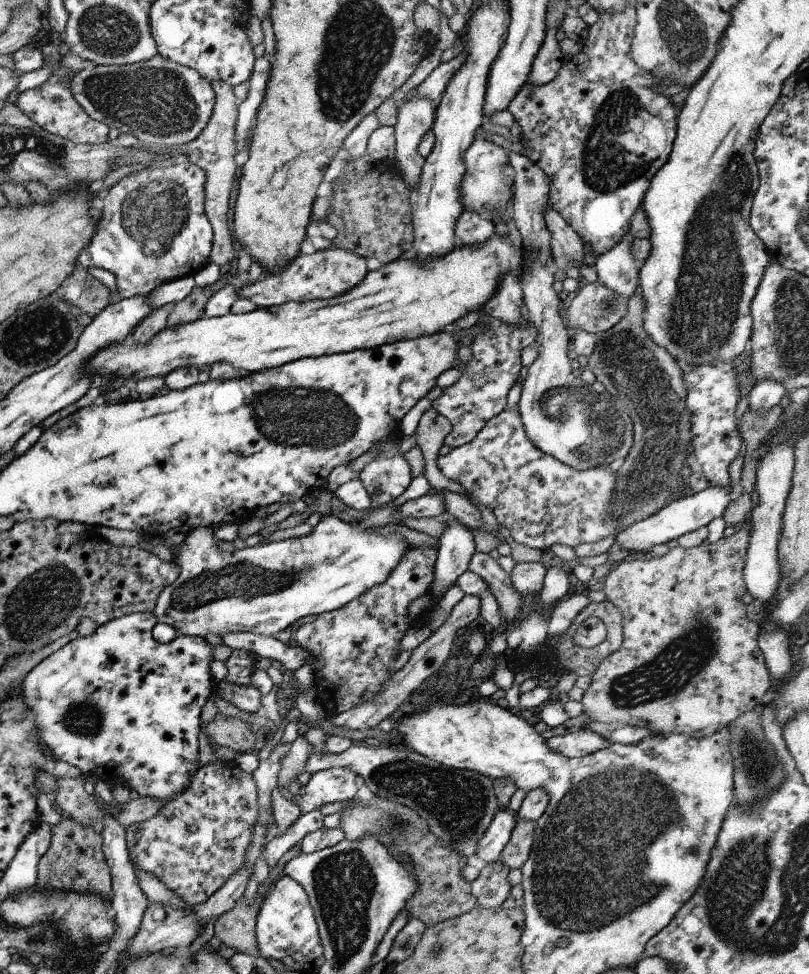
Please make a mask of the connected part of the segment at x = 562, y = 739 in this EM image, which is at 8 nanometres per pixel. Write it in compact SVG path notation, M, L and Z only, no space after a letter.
M581 729L563 736L550 737L545 740L545 744L551 752L562 754L565 758L581 758L610 745L605 742L603 736Z

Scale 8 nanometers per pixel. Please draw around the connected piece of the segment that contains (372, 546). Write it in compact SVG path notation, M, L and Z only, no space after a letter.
M335 515L320 517L312 528L307 536L267 544L254 541L252 547L235 549L233 552L223 552L215 546L212 527L198 526L186 530L181 546L168 547L175 550L172 558L179 566L179 576L159 593L152 610L155 622L171 626L177 635L193 638L240 632L271 637L303 616L317 616L337 610L357 598L361 592L381 584L408 548L405 539L397 532L379 536L362 528L354 530Z

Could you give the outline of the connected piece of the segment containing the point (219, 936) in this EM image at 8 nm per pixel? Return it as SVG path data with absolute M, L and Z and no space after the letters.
M293 844L277 860L277 864L273 868L269 868L268 877L257 886L253 902L247 904L243 899L237 900L227 912L217 916L213 924L213 939L218 944L223 943L241 954L259 956L257 942L255 942L255 918L258 907L264 898L266 888L284 875L282 869L285 863L299 853L299 844Z

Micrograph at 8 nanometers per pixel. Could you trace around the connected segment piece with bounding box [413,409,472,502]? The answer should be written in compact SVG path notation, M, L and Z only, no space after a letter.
M428 409L421 414L413 435L415 444L424 458L422 475L431 490L449 490L472 502L471 498L467 496L467 492L457 482L445 478L437 468L437 452L439 452L445 436L451 432L451 427L449 420L441 416L435 409Z

